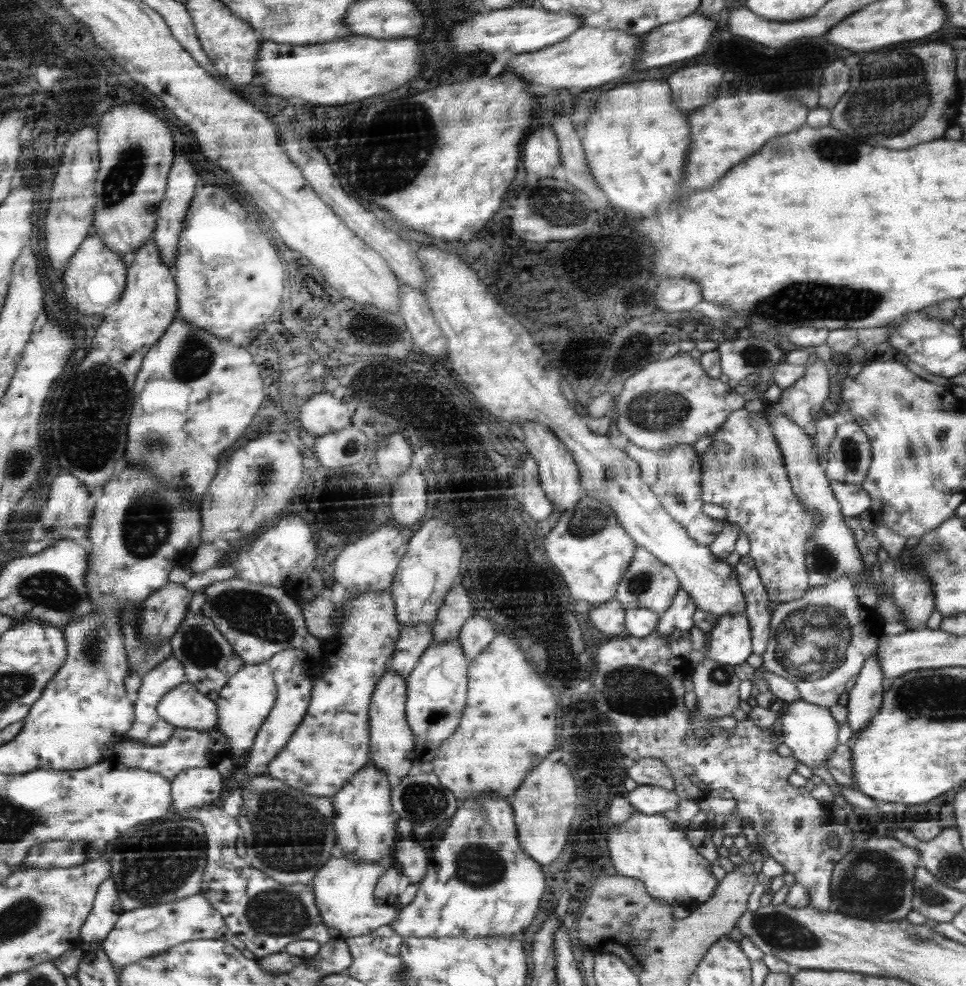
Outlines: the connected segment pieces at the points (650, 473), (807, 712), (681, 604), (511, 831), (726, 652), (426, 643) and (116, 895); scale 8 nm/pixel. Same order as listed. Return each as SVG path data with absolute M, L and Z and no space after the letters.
M627 441L622 450L626 450L626 454L634 459L634 462L638 462L638 466L641 467L642 479L652 488L652 492L657 495L661 505L669 511L669 514L678 523L681 523L698 543L710 546L711 542L716 540L718 534L724 529L724 522L712 520L702 512L702 504L705 501L702 498L702 456L698 456L694 452L692 445L674 443L662 451L656 451Z
M798 699L789 703L788 709L781 711L778 718L782 728L782 743L792 749L792 756L810 768L818 765L826 766L826 759L839 743L838 722L829 708Z
M679 588L673 604L666 612L659 615L657 632L663 638L679 634L687 635L690 628L693 627L693 616L698 609L690 594Z
M496 791L478 795L477 800L482 804L478 810L486 810L488 817L482 821L479 815L466 812L461 806L457 809L436 848L429 872L417 884L414 900L400 907L398 916L390 922L390 927L402 937L512 937L524 933L530 926L544 890L544 874L540 870L540 863L526 854L519 843L516 815L510 800L503 800Z
M745 611L719 616L718 623L707 633L705 658L736 666L753 654L752 630Z
M433 623L420 625L404 625L401 627L397 649L393 654L392 671L404 675L404 679L413 672L426 649L433 644Z
M111 877L102 884L94 910L82 928L85 943L103 942L104 944L124 913L118 885Z

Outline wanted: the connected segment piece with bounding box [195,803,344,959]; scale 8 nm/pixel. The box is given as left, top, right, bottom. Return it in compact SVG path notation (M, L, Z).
M220 803L204 807L195 814L209 836L209 866L205 871L203 893L225 916L235 940L250 957L261 959L280 953L288 944L299 940L315 940L321 945L344 940L341 931L322 921L314 883L284 886L264 875L246 857L238 854L236 844L243 831L238 817L226 814Z

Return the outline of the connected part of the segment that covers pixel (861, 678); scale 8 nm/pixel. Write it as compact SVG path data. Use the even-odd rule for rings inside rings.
M874 651L866 658L848 694L846 709L848 724L853 731L852 738L856 737L856 733L866 727L872 717L880 711L885 696L883 680L878 651Z

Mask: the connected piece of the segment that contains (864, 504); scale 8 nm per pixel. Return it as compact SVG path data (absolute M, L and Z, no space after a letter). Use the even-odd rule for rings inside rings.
M834 481L830 483L834 497L840 503L840 511L846 518L858 516L869 510L871 498L862 488L860 483L846 483Z

